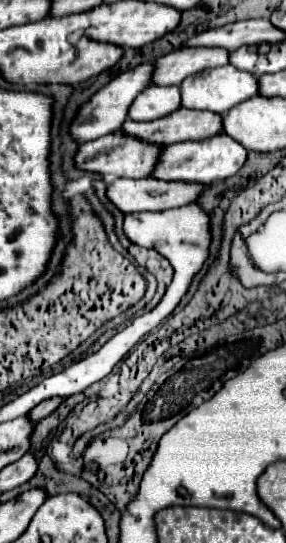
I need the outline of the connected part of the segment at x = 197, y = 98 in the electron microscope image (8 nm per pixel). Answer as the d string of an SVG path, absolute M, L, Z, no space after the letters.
M221 66L221 68L209 68L195 76L189 76L181 82L181 104L185 108L195 110L211 110L217 114L229 112L235 104L249 100L259 94L259 80L255 74L247 70L235 70L235 66Z

